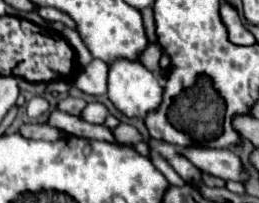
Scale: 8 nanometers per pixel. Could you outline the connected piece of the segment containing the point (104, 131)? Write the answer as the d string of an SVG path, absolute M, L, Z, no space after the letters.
M55 109L55 111L49 113L47 123L53 125L53 127L59 127L59 129L65 131L67 135L87 137L87 139L101 139L101 141L115 143L113 133L111 133L105 125L93 125L93 123L87 123L87 121L83 121L83 119L75 117L75 115L63 113L63 111L59 111L59 109Z

